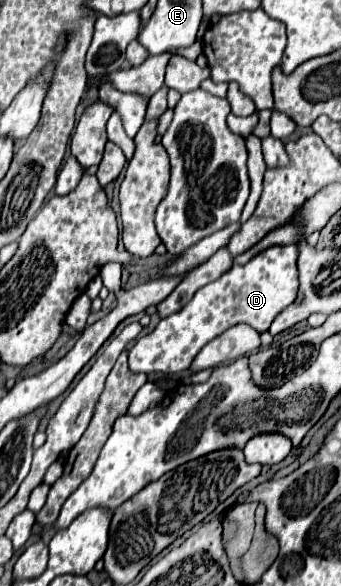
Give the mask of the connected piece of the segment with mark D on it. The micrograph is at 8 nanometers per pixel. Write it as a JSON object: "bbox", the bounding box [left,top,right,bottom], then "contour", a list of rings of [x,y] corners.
{"bbox":[130,245,298,373],"contour":[[[296,245],[270,247],[268,253],[260,253],[246,265],[234,264],[220,279],[202,287],[194,293],[192,301],[184,305],[178,313],[168,315],[158,323],[158,327],[138,339],[130,349],[130,369],[140,373],[178,373],[192,365],[198,351],[222,335],[226,329],[246,323],[258,333],[268,331],[270,323],[278,313],[286,309],[296,299],[298,293],[298,269],[296,269],[298,249]]]}

